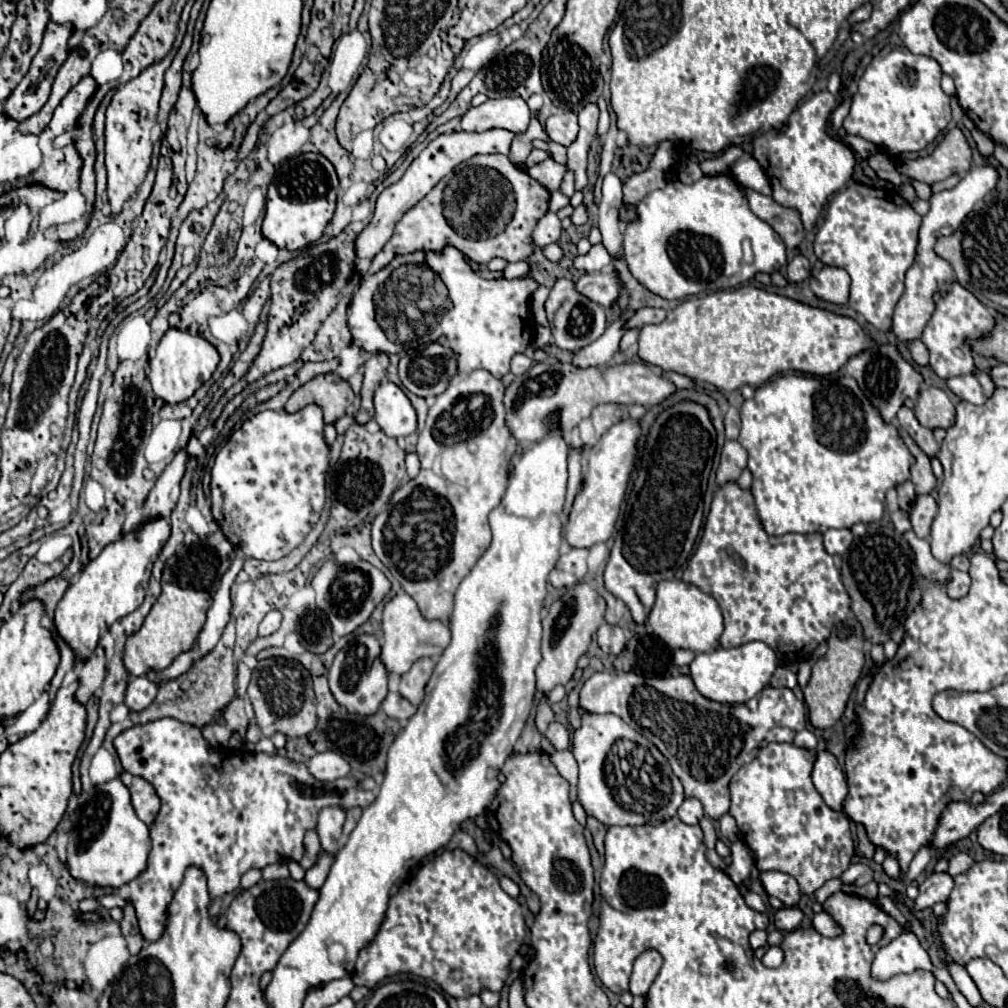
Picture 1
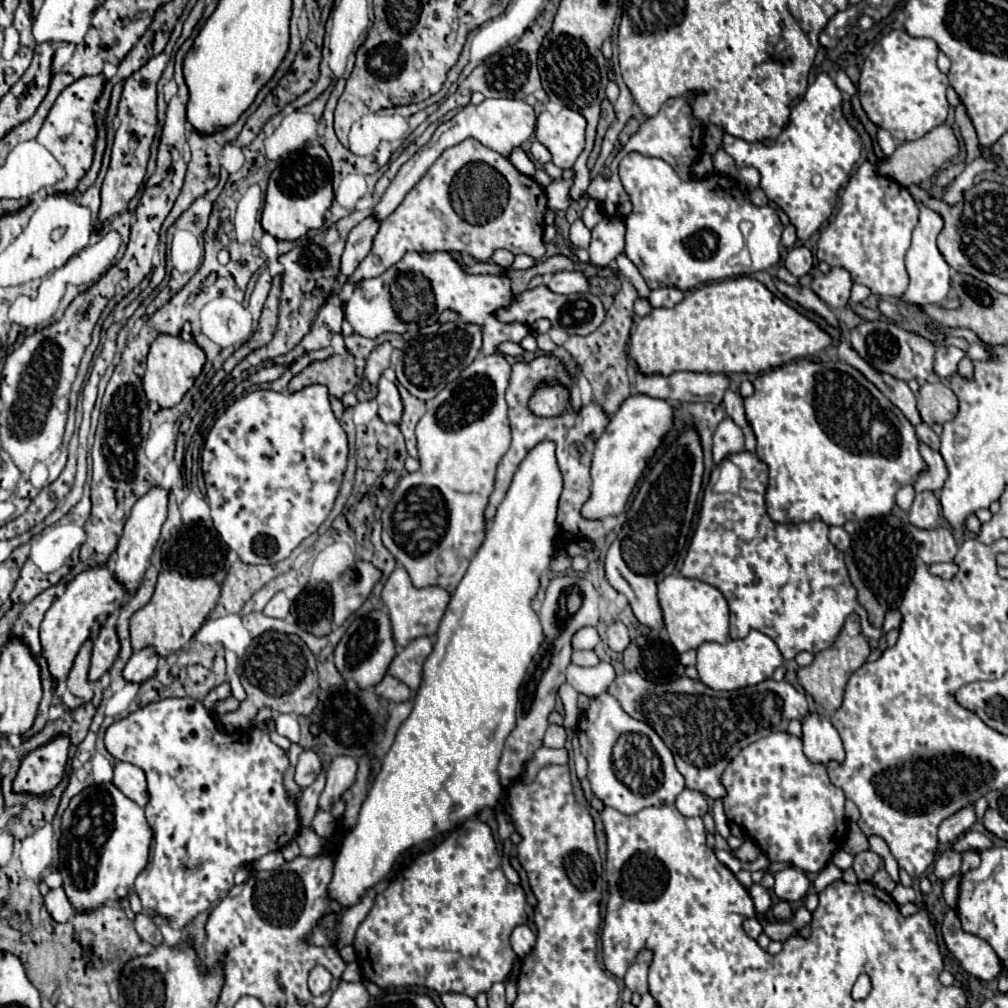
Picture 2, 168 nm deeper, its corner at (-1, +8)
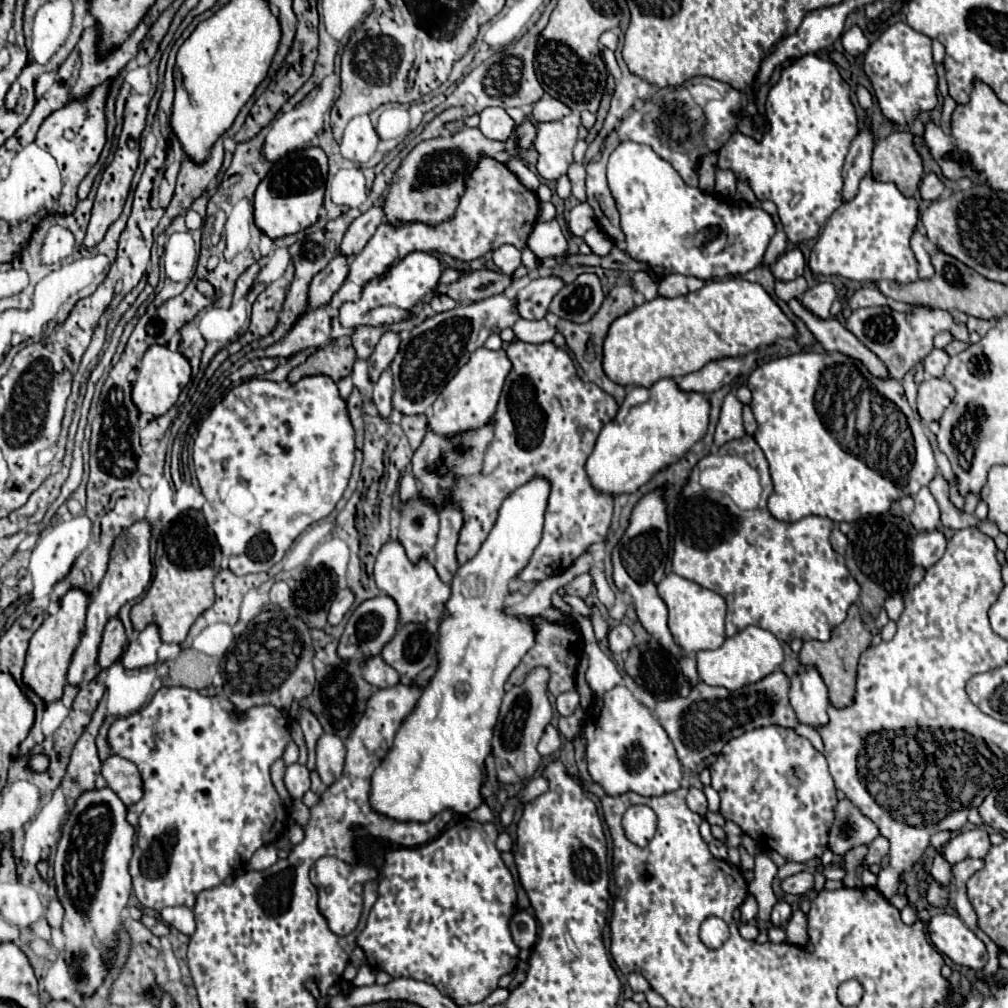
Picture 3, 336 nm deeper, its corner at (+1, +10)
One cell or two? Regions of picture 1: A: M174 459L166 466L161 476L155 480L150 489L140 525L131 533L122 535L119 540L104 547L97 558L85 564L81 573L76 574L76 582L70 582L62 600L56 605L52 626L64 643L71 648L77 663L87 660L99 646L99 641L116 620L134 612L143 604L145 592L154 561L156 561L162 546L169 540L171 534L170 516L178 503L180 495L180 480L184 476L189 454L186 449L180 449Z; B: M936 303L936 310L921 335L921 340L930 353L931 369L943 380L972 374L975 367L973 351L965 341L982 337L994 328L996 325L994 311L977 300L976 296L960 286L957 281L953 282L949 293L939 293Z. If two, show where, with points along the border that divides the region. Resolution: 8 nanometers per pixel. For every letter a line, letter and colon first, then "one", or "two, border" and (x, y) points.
A: two, border (168, 519), (159, 518), (141, 523)
B: one

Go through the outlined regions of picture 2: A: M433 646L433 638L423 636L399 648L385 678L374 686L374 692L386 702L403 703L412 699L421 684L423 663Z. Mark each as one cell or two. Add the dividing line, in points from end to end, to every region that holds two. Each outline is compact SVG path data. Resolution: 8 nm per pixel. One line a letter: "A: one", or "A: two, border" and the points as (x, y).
A: two, border (388, 672), (402, 681), (412, 694)

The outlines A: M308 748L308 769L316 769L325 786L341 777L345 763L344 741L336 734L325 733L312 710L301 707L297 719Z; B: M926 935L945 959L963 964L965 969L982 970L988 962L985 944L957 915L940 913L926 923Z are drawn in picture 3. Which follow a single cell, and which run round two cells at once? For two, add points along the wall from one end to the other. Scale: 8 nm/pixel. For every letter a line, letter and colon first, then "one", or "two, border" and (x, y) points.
A: two, border (323, 731), (314, 743), (316, 768)
B: one

